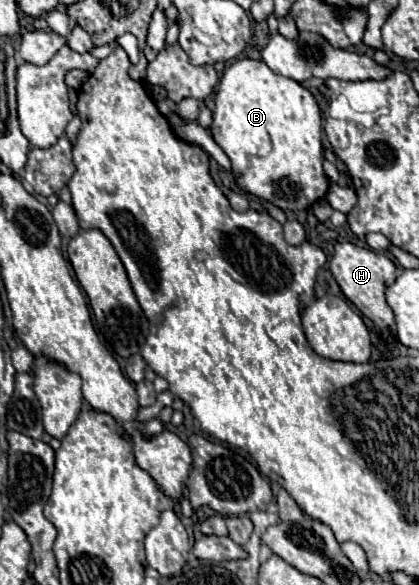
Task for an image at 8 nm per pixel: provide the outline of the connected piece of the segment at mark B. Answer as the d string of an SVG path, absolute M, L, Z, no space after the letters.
M242 59L222 73L210 135L228 155L236 185L244 193L284 211L302 211L322 199L330 187L322 171L320 119L318 103L308 89L274 73L264 61Z

